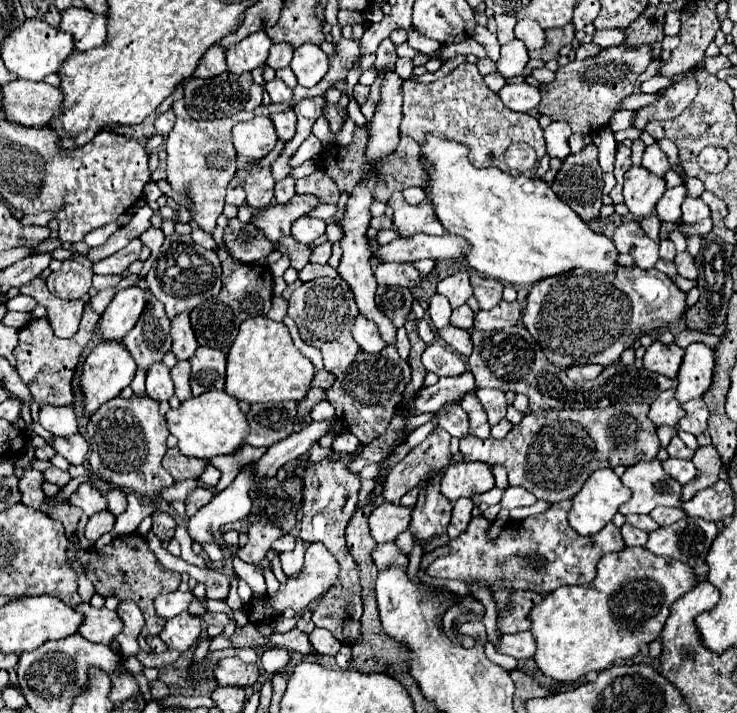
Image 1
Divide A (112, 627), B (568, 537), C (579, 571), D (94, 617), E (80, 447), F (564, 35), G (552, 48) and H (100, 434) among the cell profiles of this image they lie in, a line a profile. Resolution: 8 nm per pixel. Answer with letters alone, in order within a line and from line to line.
A D
B C
E
F G
H

